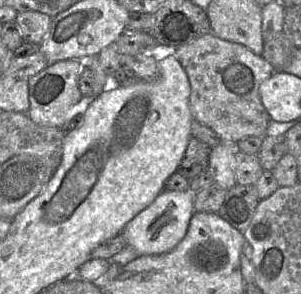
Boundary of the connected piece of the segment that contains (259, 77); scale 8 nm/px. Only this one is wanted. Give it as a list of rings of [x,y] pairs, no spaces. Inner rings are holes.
[[[208,33],[188,44],[177,46],[174,55],[187,73],[190,86],[190,108],[195,120],[211,128],[222,141],[235,145],[246,137],[267,135],[271,117],[260,98],[260,85],[276,71],[261,55],[257,55],[242,44],[230,42]]]

